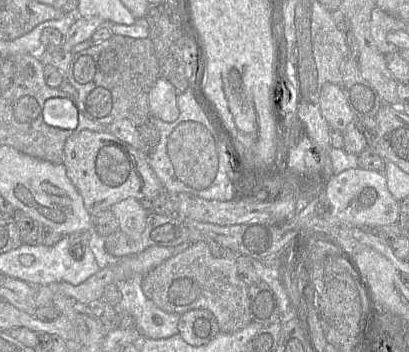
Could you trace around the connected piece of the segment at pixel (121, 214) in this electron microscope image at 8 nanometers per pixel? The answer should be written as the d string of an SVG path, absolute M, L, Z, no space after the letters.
M124 199L110 207L119 223L119 230L132 239L139 239L145 229L147 214L139 200Z

